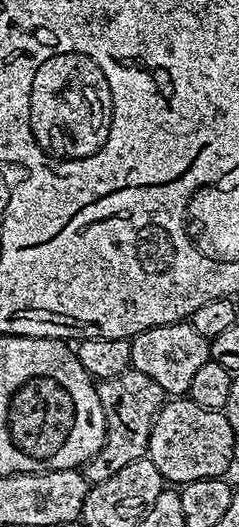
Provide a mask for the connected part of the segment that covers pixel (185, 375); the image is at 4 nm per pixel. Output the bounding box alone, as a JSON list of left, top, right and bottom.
[129,321,210,395]

